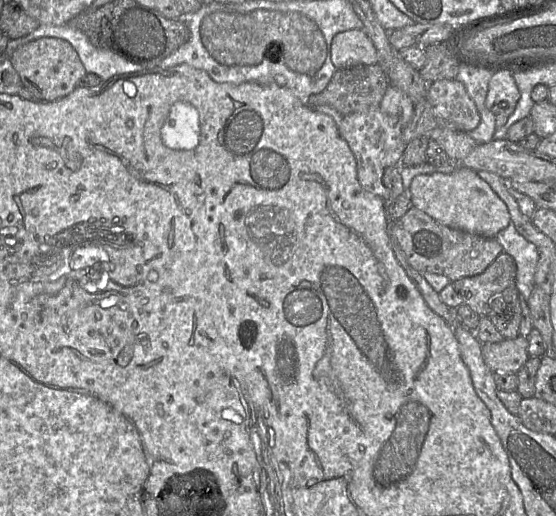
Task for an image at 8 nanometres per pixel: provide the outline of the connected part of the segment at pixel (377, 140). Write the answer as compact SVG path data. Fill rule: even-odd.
M380 107L364 112L343 116L338 124L338 132L348 143L357 166L357 178L368 192L389 198L389 191L383 184L383 174L387 167L399 167L406 144L403 140L403 126L397 118L384 113Z

